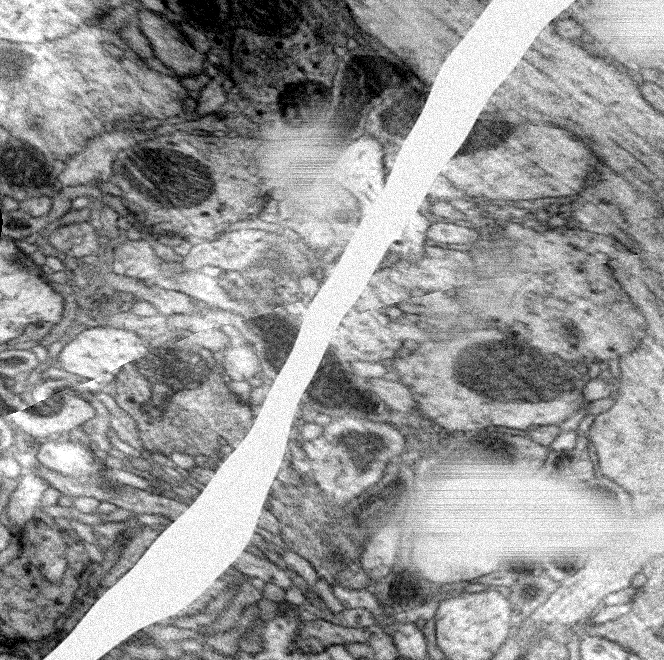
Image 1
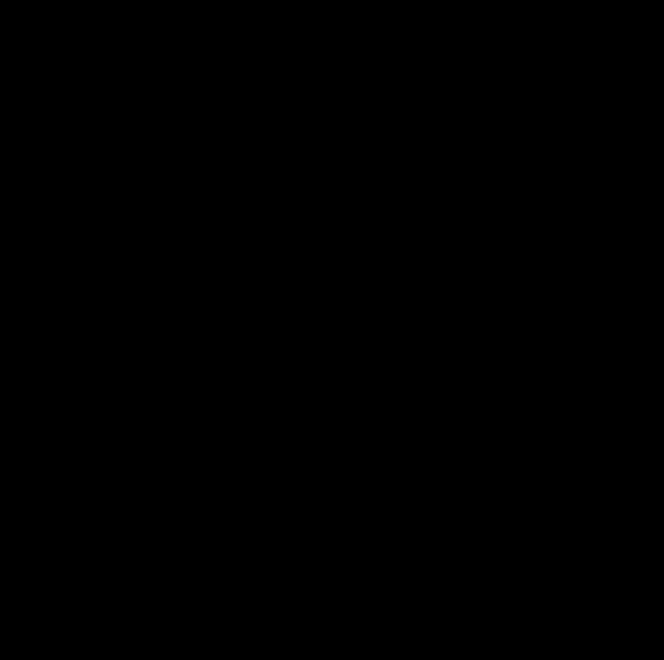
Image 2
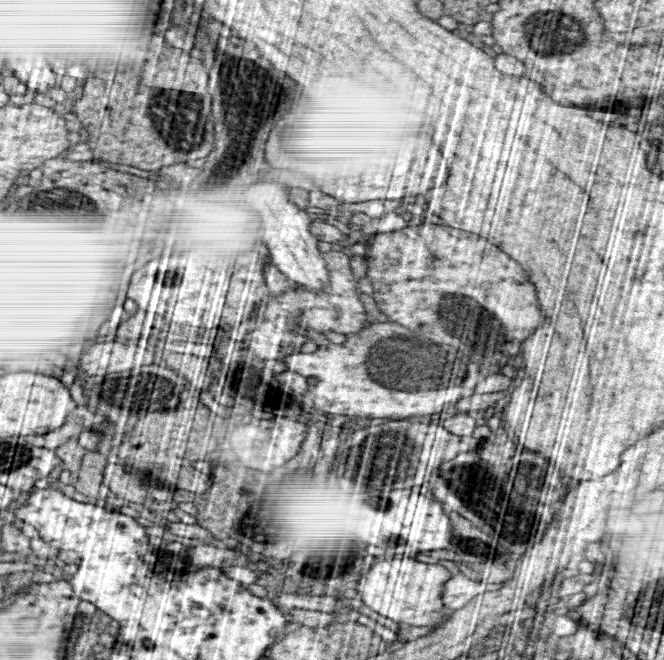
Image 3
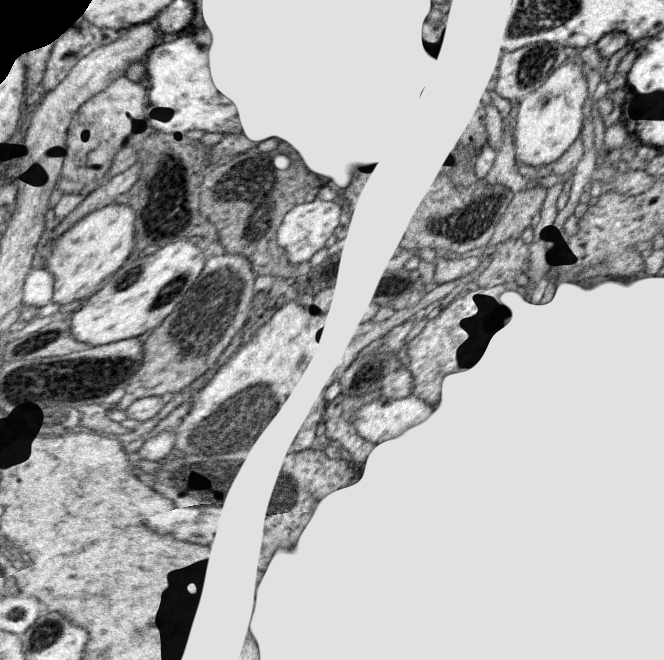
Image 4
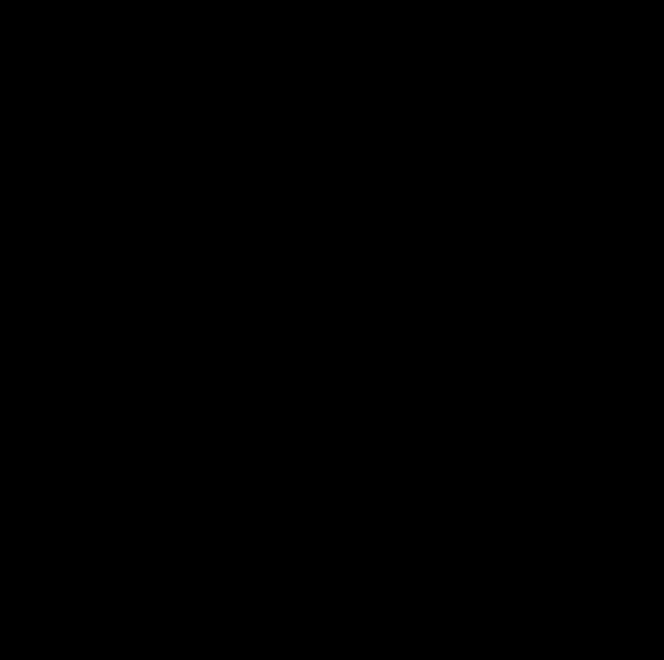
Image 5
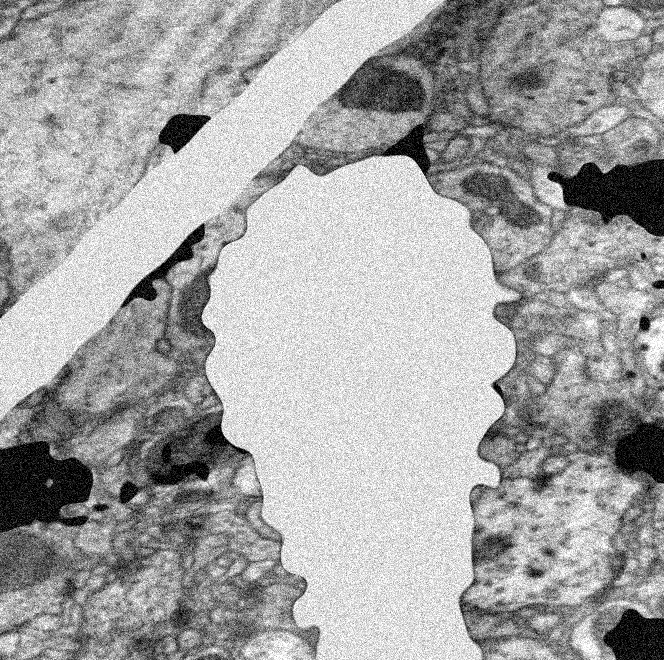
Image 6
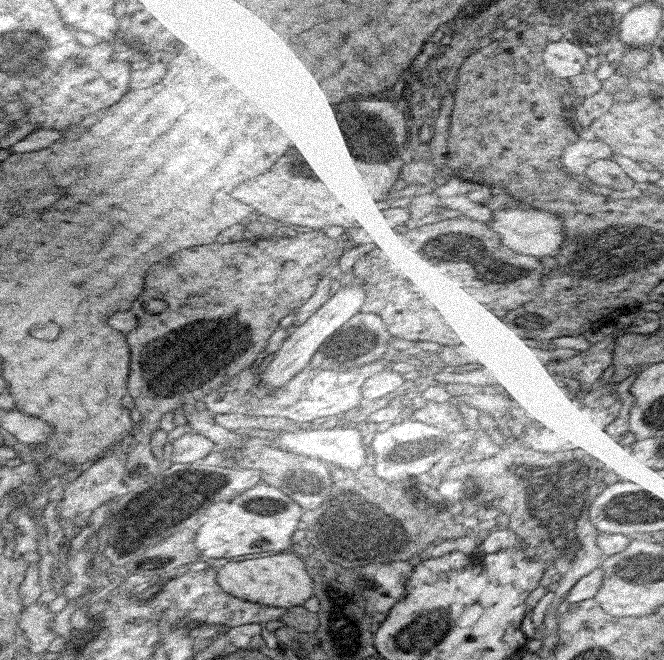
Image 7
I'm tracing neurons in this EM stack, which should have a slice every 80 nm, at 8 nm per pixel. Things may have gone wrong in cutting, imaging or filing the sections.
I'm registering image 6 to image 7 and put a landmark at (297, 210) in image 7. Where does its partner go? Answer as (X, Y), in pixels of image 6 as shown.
(341, 139)

